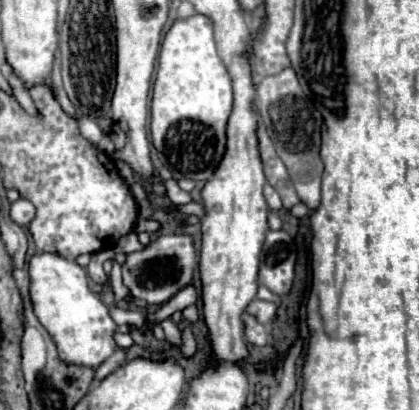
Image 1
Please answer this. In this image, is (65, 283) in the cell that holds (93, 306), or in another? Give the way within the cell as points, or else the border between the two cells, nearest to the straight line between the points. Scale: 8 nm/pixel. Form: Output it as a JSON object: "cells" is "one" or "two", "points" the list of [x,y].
{"cells":"one","points":[[82,290]]}

